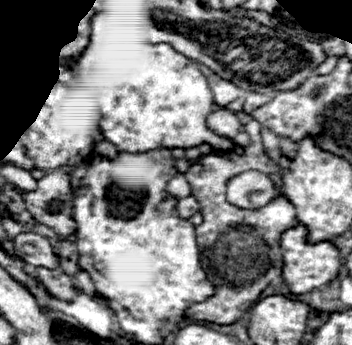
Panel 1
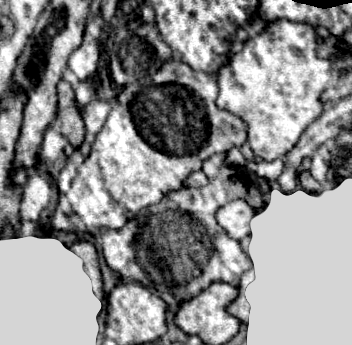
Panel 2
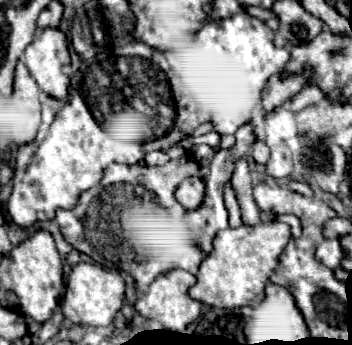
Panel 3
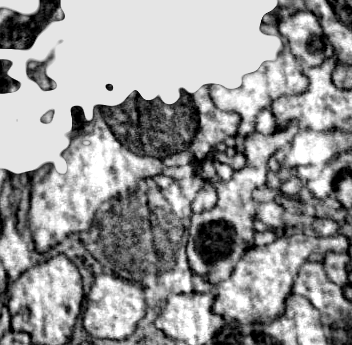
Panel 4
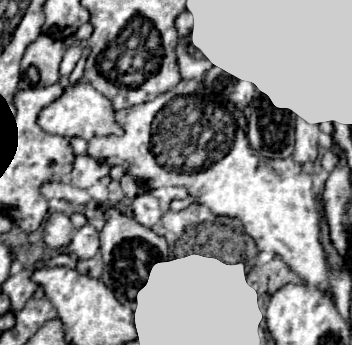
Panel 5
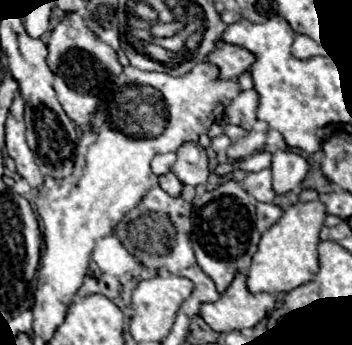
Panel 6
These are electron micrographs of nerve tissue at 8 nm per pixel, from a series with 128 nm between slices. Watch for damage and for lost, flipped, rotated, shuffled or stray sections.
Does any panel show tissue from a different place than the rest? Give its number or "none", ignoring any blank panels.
none

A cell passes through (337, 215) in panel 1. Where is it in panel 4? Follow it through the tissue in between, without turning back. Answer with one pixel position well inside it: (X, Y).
(262, 281)

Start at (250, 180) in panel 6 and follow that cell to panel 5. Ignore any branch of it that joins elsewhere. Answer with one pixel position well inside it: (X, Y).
(84, 243)

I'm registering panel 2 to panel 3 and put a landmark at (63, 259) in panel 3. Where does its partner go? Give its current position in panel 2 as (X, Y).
(111, 285)

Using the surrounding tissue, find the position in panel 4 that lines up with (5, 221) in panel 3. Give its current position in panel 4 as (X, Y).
(20, 228)

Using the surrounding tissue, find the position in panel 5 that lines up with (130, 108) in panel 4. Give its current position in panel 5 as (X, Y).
(215, 125)

